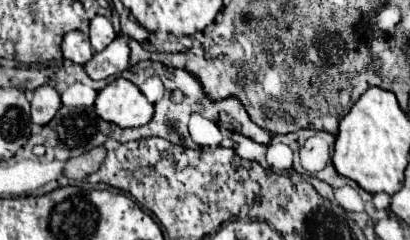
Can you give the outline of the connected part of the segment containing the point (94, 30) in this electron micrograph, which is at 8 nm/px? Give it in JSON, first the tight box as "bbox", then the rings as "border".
{"bbox":[89,16,117,52],"border":[[[95,16],[95,18],[91,20],[89,36],[91,36],[91,46],[93,46],[95,52],[105,50],[105,48],[117,38],[111,20],[105,18],[105,16]]]}

